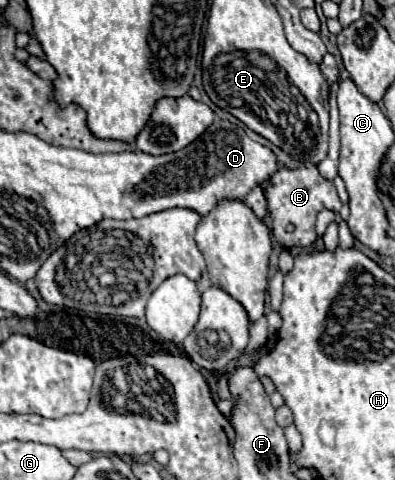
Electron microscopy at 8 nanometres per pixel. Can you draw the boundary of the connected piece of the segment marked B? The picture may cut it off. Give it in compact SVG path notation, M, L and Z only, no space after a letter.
M316 165L298 167L298 169L288 169L288 167L278 169L274 173L274 177L264 185L264 195L266 195L268 211L270 211L270 217L272 217L274 241L284 249L312 247L318 239L318 235L314 231L316 215L322 209L340 211L340 207L342 207L334 183L324 179L318 173Z

